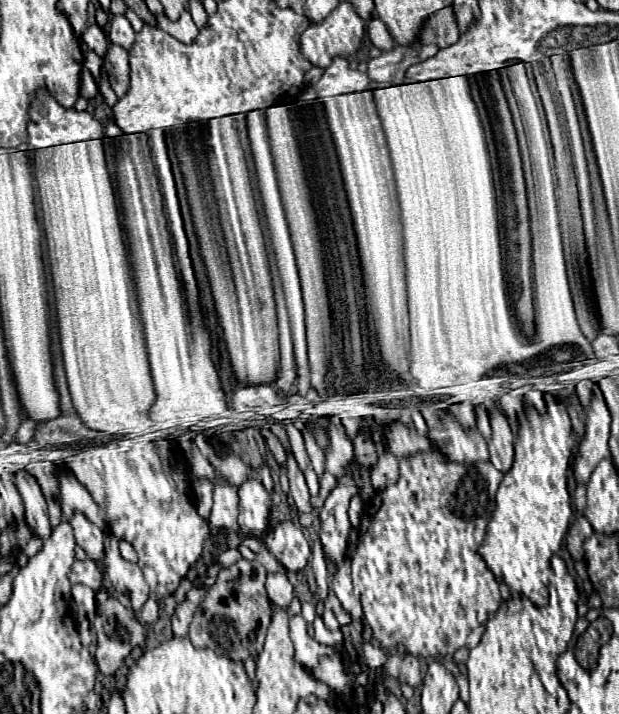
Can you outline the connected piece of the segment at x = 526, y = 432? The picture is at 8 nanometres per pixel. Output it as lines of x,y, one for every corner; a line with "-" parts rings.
527,405
525,419
519,427
515,441
513,467
503,475
497,489
495,511
487,523
479,555
491,569
491,573
521,597
533,601
533,605
547,605
549,601
549,577
551,555
559,551
561,541
569,529
571,499
567,491
567,469
573,449
573,431
567,413
563,411
563,423
545,421
543,415

